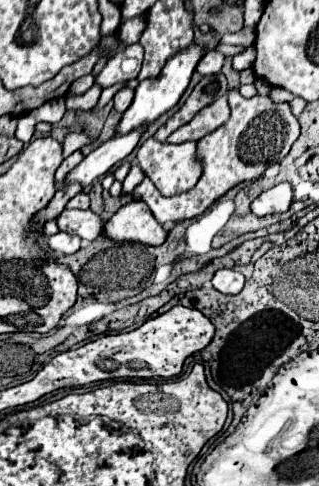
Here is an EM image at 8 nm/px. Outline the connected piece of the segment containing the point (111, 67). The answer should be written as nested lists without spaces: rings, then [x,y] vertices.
[[[138,43],[122,47],[122,51],[118,51],[114,57],[110,57],[108,63],[104,65],[104,69],[96,75],[96,85],[100,85],[104,89],[104,87],[110,87],[116,83],[128,83],[130,79],[136,79],[140,73],[142,55],[144,55],[144,51]]]

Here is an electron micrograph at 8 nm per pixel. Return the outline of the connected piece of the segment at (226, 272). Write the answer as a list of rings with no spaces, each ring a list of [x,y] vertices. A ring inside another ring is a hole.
[[[218,269],[212,277],[212,285],[226,295],[236,295],[242,291],[244,287],[244,275],[236,269]]]

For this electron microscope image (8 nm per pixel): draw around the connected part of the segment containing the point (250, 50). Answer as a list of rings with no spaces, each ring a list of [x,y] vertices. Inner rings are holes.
[[[250,45],[250,47],[246,47],[242,53],[234,55],[234,59],[232,59],[232,63],[234,63],[234,69],[236,69],[236,71],[242,71],[242,69],[248,69],[248,67],[252,67],[252,65],[254,65],[254,55],[256,55],[256,51],[254,51],[254,45]]]

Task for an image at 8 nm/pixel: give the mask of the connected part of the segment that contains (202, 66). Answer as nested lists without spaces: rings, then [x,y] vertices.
[[[206,51],[204,57],[200,59],[196,71],[200,75],[214,75],[222,69],[222,63],[224,63],[224,55],[220,51]]]

